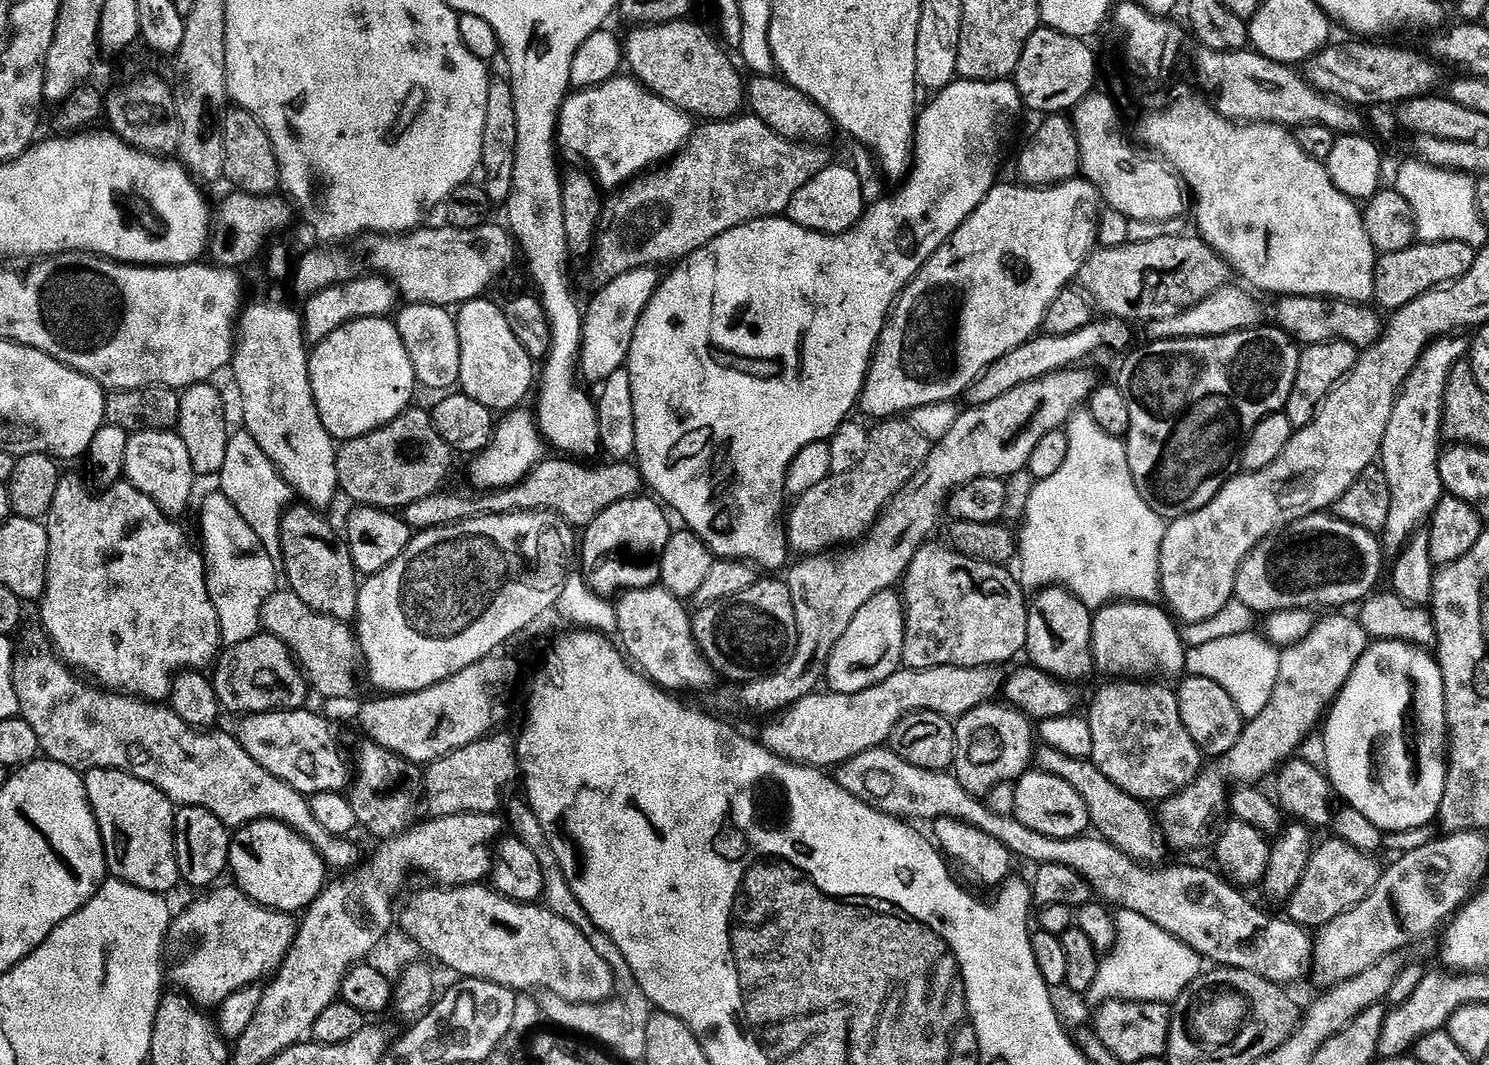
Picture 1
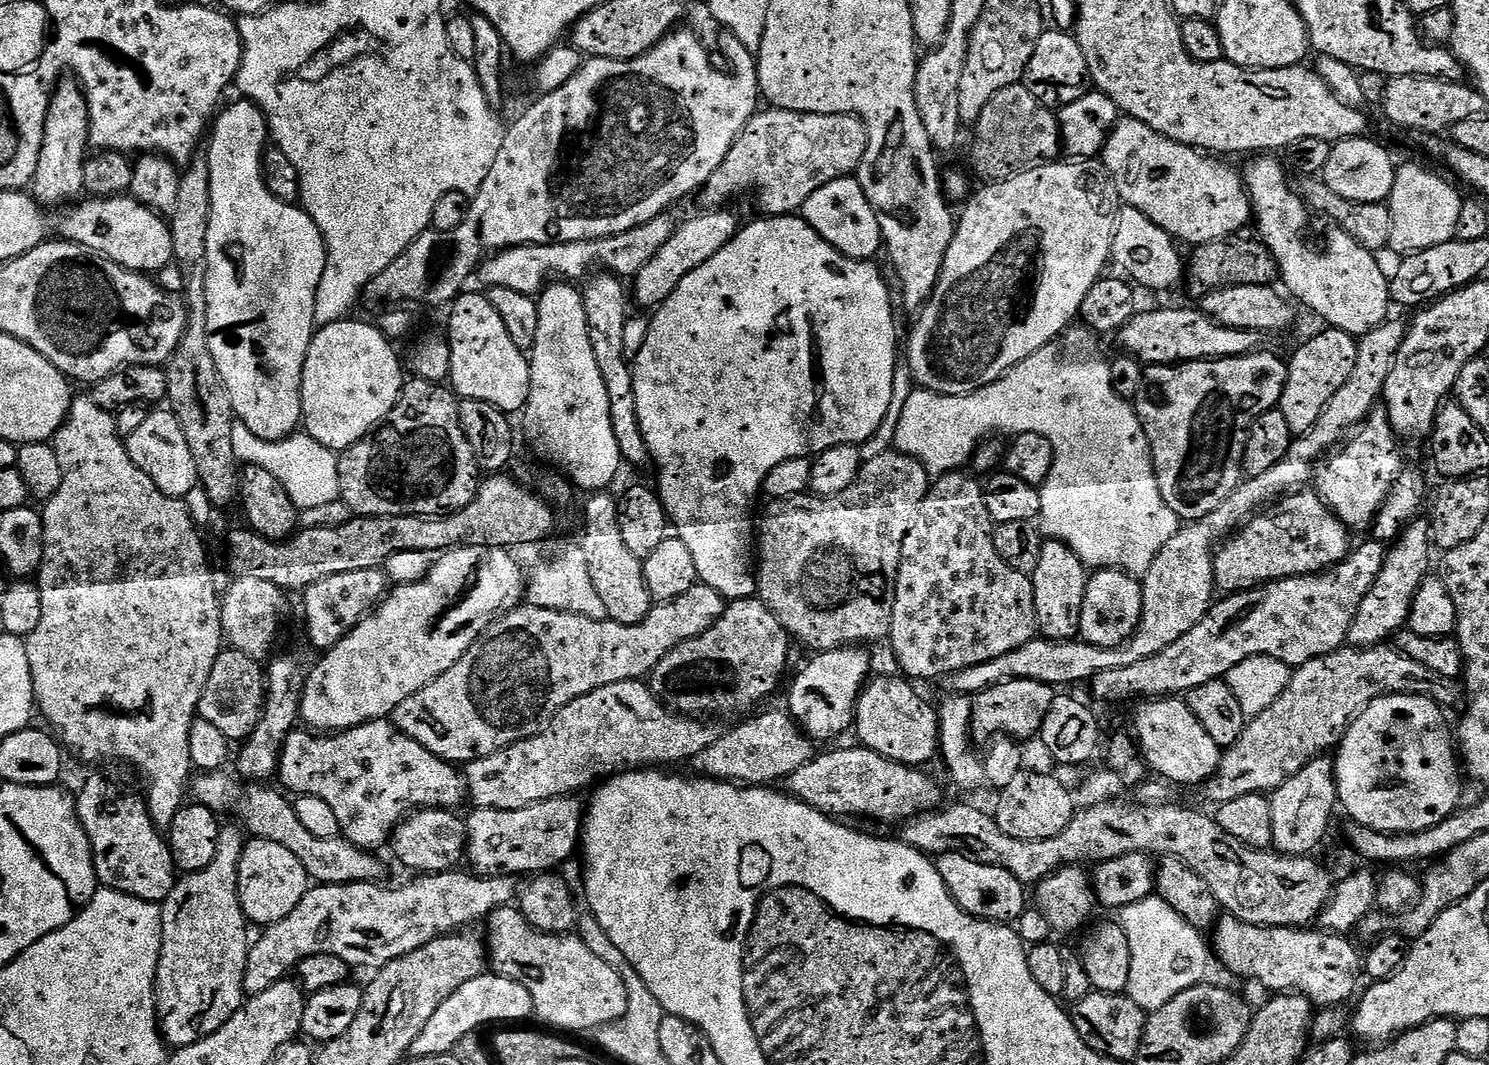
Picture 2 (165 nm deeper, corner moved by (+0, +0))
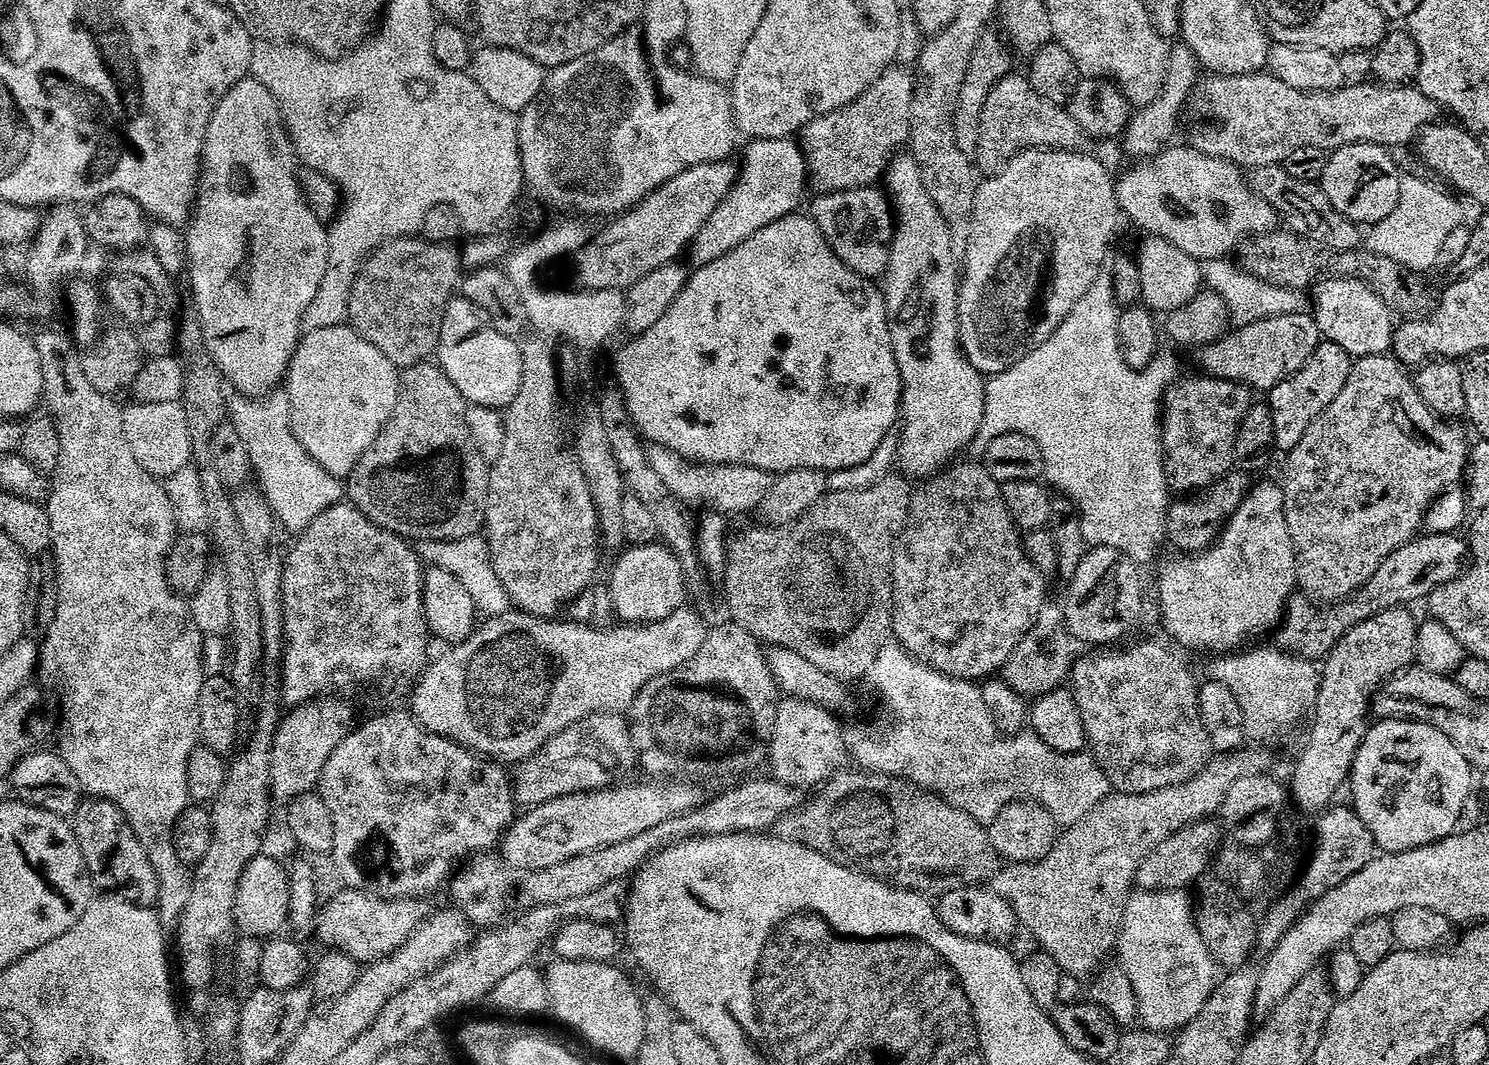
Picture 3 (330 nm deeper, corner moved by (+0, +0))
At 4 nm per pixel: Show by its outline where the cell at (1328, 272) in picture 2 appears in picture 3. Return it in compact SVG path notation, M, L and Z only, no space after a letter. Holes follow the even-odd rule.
M1325 279L1315 289L1317 292L1314 315L1316 324L1320 328L1321 337L1342 346L1342 350L1346 350L1353 358L1383 356L1391 353L1394 313L1386 306L1384 297L1379 296L1363 280L1335 279Z

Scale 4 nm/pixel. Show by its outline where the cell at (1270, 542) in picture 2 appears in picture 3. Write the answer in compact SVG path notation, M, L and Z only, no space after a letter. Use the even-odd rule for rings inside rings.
M1233 470L1223 476L1211 488L1187 498L1176 498L1168 505L1168 516L1164 520L1164 534L1167 543L1173 544L1180 554L1195 554L1206 549L1220 537L1228 517L1235 512L1244 497L1250 491L1249 477L1239 470Z

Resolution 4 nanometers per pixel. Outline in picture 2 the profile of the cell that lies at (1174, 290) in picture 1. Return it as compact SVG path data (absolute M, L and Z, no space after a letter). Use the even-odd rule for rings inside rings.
M1247 231L1235 232L1232 236L1227 236L1221 240L1215 240L1209 244L1201 244L1195 249L1192 261L1186 264L1186 280L1189 280L1196 288L1204 288L1205 293L1217 292L1219 288L1233 288L1234 286L1262 286L1263 284L1272 286L1277 283L1278 269L1276 259L1270 254L1270 250L1259 235L1251 234Z

